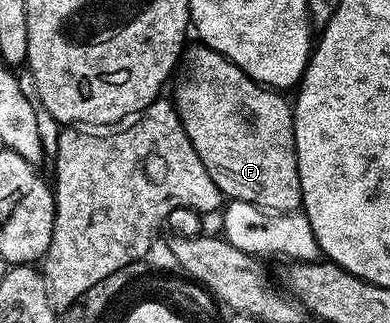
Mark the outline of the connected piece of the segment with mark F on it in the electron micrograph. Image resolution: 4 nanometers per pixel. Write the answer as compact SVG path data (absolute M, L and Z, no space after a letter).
M201 42L191 43L184 52L184 68L186 64L186 73L182 76L182 81L178 84L178 96L176 95L176 107L178 116L182 119L182 125L186 131L186 136L192 142L196 154L200 154L200 162L208 170L208 174L216 182L216 186L222 191L223 197L230 200L239 200L254 204L257 208L264 208L267 212L275 214L289 214L297 212L302 206L302 191L300 190L300 174L298 173L298 151L294 145L294 114L291 101L285 100L281 91L257 84L252 77L244 74L228 58L224 58L219 52L213 52L211 48L206 47Z

